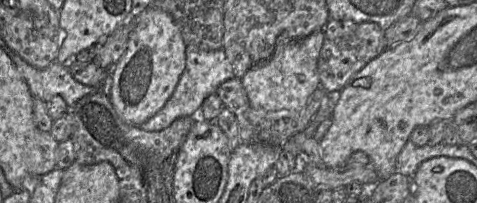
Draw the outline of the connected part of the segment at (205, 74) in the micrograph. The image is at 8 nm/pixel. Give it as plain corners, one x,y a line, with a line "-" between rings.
194,45
186,46
186,64
180,79
165,105
139,127
146,131
160,131
174,120
185,116
197,116
204,99
226,80
234,77
233,68
222,49
202,50

